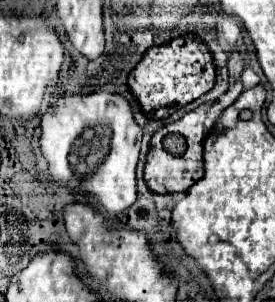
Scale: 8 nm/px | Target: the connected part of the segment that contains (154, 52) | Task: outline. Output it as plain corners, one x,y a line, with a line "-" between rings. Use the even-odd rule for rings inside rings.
180,35
166,45
152,47
144,53
142,61
136,65
128,77
128,85
142,105
142,111
150,119
164,119
176,109
192,103
200,95
208,93
216,81
216,65
206,43
200,43
198,35

